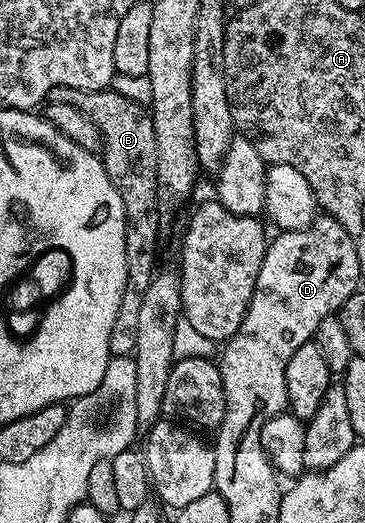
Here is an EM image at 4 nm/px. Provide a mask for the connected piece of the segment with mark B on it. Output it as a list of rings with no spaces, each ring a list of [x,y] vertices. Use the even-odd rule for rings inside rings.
[[[54,87],[50,94],[51,100],[61,101],[62,103],[70,103],[74,107],[78,107],[78,111],[82,111],[92,122],[98,127],[100,137],[104,141],[104,148],[102,150],[102,160],[104,163],[104,170],[106,175],[110,175],[110,183],[118,191],[118,195],[122,195],[122,207],[124,208],[124,221],[128,225],[126,227],[126,267],[128,268],[128,283],[126,291],[122,295],[122,307],[118,307],[118,319],[114,319],[114,327],[110,327],[110,354],[112,357],[126,357],[133,352],[135,347],[136,328],[138,327],[138,311],[139,305],[143,301],[143,295],[148,284],[152,281],[152,276],[157,270],[156,265],[156,235],[160,231],[160,213],[156,210],[158,206],[158,194],[156,192],[156,140],[154,139],[154,123],[152,122],[151,112],[145,106],[134,103],[130,99],[126,99],[126,95],[118,95],[111,87],[107,89],[92,89],[88,93],[81,89],[74,87]]]

